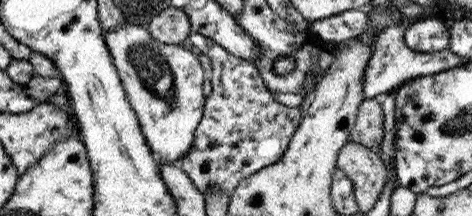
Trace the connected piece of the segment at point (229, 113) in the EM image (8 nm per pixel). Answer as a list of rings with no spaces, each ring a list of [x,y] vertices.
[[[192,32],[189,37],[191,45],[198,48],[211,62],[212,92],[205,106],[204,120],[197,126],[191,152],[179,160],[179,166],[192,178],[196,187],[203,193],[211,191],[211,187],[221,188],[229,196],[237,189],[240,181],[257,173],[269,165],[281,162],[292,140],[293,132],[300,126],[301,112],[297,108],[289,108],[275,99],[275,94],[268,89],[260,70],[251,61],[240,56],[229,54],[227,50],[207,36]]]

